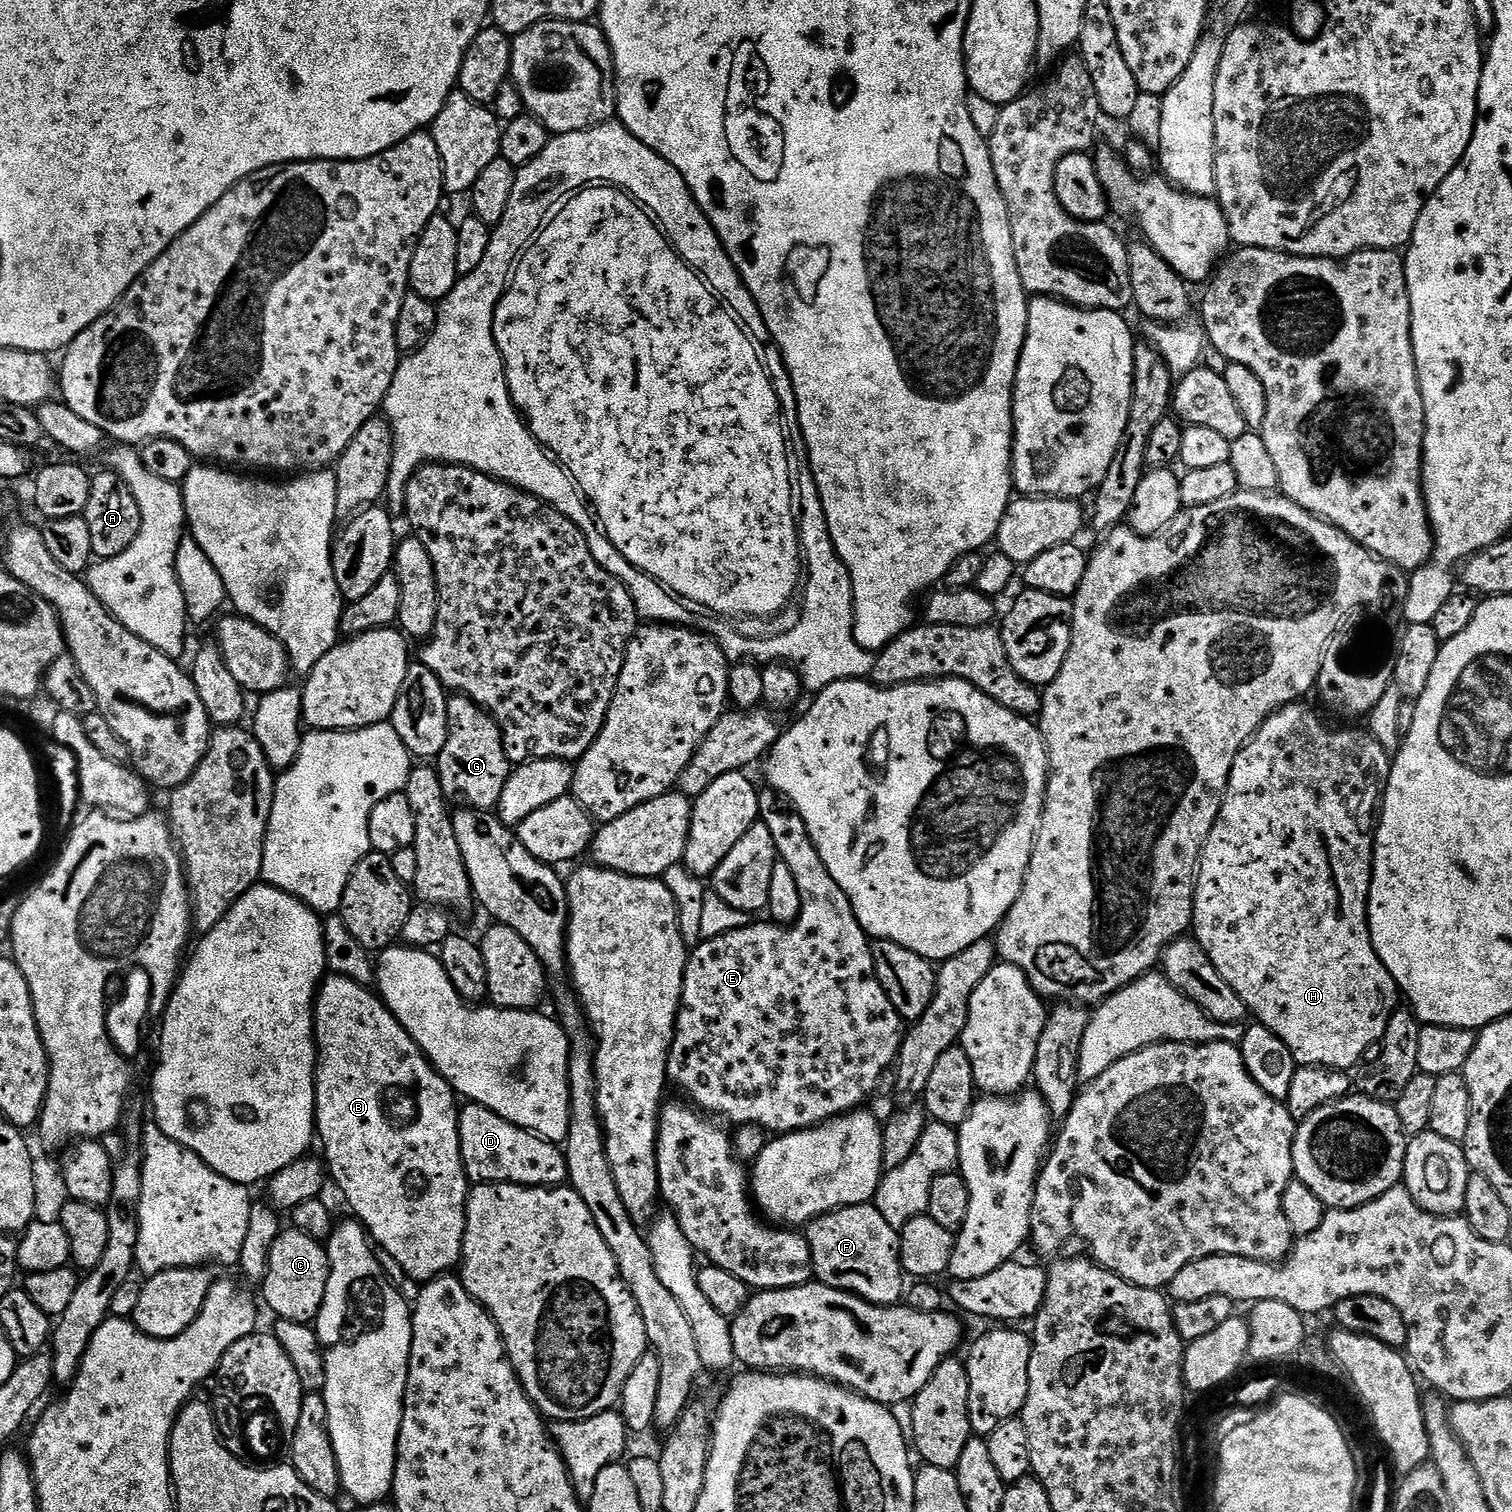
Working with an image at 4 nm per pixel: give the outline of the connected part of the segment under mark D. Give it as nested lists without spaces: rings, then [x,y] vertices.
[[[465,1103],[459,1113],[460,1153],[469,1181],[525,1186],[560,1186],[567,1181],[568,1163],[557,1145],[506,1122],[480,1104]]]

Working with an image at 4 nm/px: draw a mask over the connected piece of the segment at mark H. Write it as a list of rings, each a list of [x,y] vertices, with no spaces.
[[[1297,702],[1287,704],[1285,708],[1279,708],[1275,714],[1269,716],[1268,720],[1263,724],[1251,740],[1245,744],[1244,749],[1238,754],[1238,758],[1234,758],[1234,766],[1230,770],[1230,778],[1228,779],[1228,788],[1224,792],[1224,804],[1220,808],[1220,817],[1214,822],[1214,826],[1210,830],[1210,834],[1206,838],[1204,848],[1200,852],[1200,862],[1196,873],[1196,897],[1194,898],[1194,906],[1192,907],[1192,928],[1194,929],[1194,938],[1202,946],[1202,950],[1206,950],[1209,962],[1214,966],[1214,970],[1218,970],[1218,974],[1222,974],[1222,978],[1226,978],[1226,982],[1230,986],[1234,986],[1234,994],[1238,994],[1238,998],[1242,998],[1242,1002],[1248,1008],[1249,1013],[1258,1021],[1262,1027],[1269,1028],[1282,1043],[1289,1048],[1290,1054],[1293,1055],[1297,1065],[1301,1068],[1338,1068],[1341,1070],[1352,1070],[1363,1061],[1366,1050],[1372,1044],[1379,1044],[1386,1030],[1386,1022],[1391,1013],[1395,1012],[1398,1007],[1398,989],[1394,978],[1390,974],[1390,970],[1386,970],[1386,966],[1382,966],[1382,962],[1378,958],[1378,954],[1372,945],[1372,935],[1368,929],[1368,895],[1370,894],[1370,886],[1372,885],[1372,850],[1376,847],[1376,825],[1380,809],[1384,803],[1384,791],[1388,785],[1388,775],[1392,772],[1392,760],[1390,754],[1386,750],[1382,750],[1382,746],[1373,738],[1371,732],[1356,728],[1331,728],[1328,724],[1320,721],[1320,716],[1316,712],[1311,712],[1307,708],[1307,703]]]

